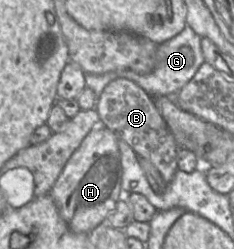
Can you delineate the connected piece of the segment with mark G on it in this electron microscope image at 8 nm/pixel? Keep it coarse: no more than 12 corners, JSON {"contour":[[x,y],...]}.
{"contour":[[186,24],[158,44],[156,65],[140,75],[128,69],[85,73],[99,97],[126,78],[152,97],[174,97],[205,62],[201,38]]}

